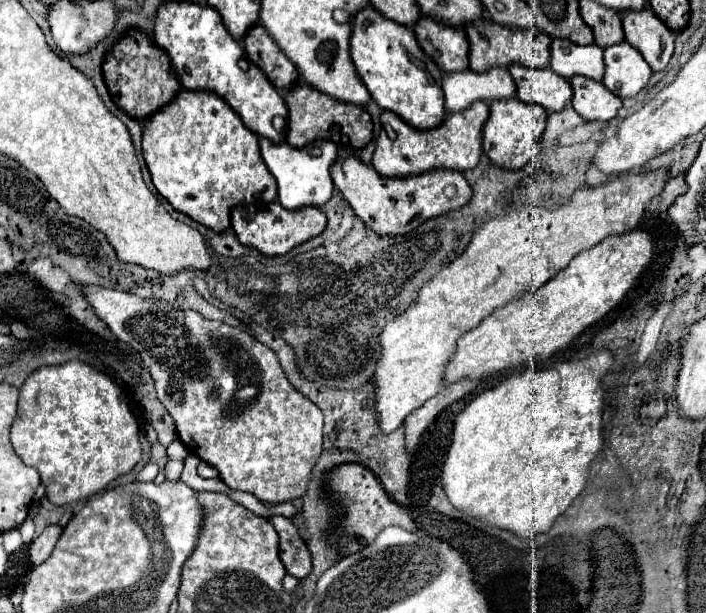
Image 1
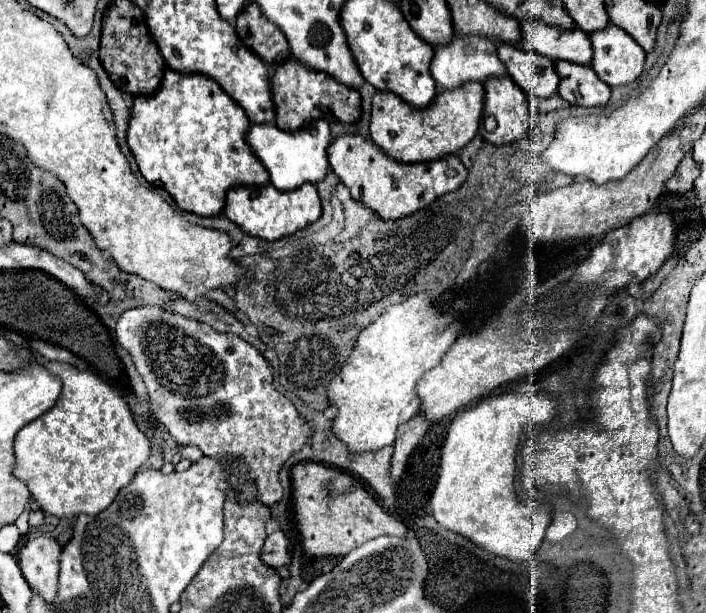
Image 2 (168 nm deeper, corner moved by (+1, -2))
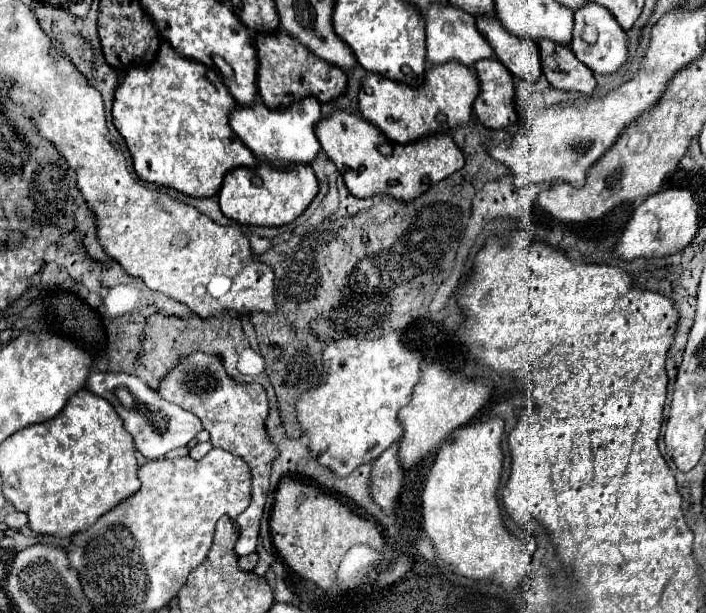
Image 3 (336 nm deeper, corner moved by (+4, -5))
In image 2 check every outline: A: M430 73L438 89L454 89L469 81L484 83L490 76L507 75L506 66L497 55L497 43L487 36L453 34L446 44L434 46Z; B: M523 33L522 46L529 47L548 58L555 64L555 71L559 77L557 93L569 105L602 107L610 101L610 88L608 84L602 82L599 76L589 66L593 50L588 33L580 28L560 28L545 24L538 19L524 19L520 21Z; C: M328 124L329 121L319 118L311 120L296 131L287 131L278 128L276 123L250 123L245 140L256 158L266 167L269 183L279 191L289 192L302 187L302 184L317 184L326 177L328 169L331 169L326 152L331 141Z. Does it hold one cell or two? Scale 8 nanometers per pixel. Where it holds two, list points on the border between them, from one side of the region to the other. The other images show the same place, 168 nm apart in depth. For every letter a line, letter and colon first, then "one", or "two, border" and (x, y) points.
A: one
B: two, border (554, 61), (556, 59), (566, 59), (588, 65)
C: one

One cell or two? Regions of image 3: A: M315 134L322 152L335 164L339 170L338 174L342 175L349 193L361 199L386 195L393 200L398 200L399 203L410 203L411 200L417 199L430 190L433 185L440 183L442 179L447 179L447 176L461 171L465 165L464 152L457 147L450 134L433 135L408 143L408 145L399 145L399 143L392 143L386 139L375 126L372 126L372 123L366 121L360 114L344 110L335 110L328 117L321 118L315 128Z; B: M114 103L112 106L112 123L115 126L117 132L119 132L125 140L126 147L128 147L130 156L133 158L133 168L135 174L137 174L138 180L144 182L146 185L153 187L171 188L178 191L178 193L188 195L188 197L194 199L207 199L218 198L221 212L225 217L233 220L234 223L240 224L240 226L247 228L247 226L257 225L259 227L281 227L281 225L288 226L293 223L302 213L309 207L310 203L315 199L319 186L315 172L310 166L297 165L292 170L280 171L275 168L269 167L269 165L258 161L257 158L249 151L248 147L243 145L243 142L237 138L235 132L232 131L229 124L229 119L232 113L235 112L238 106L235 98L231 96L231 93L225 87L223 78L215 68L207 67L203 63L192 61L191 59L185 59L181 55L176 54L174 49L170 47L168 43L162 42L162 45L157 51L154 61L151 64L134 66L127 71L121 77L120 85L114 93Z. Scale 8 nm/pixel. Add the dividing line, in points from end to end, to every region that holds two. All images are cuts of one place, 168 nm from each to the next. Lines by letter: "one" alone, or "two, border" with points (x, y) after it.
A: one
B: two, border (258, 161), (253, 168), (238, 166), (231, 170), (223, 178), (217, 196)

